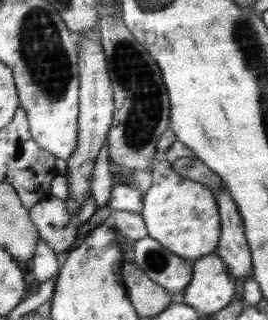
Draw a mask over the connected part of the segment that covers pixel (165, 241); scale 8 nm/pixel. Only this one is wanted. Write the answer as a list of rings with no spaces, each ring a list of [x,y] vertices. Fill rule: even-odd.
[[[161,161],[152,170],[152,185],[143,196],[143,205],[140,214],[143,216],[148,236],[159,240],[163,247],[170,248],[175,255],[196,260],[203,258],[217,247],[217,239],[221,239],[221,215],[217,211],[217,202],[213,199],[210,188],[192,179],[180,176],[172,170],[169,161]]]

